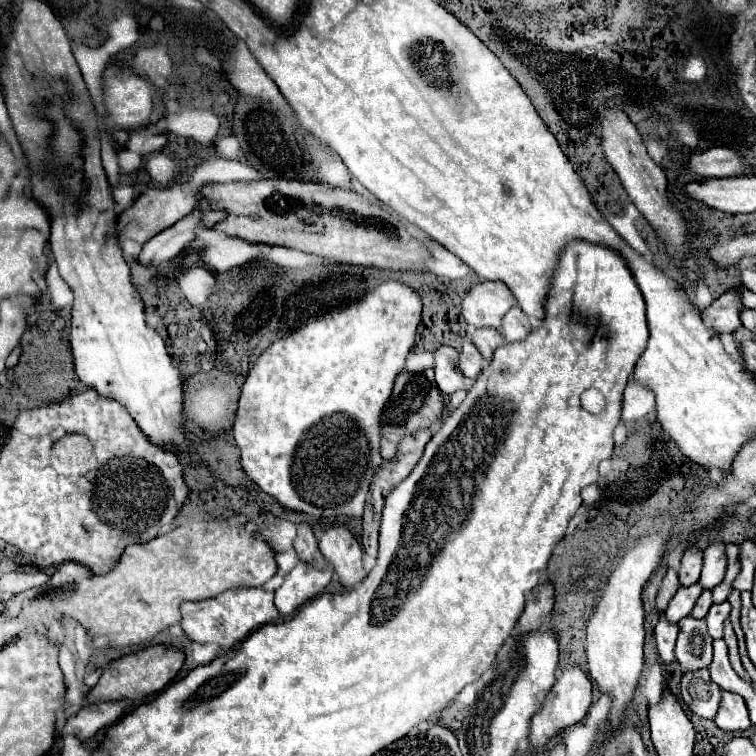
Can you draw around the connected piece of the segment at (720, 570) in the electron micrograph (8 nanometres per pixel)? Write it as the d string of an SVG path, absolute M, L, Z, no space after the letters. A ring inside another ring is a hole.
M713 543L703 551L703 571L699 585L703 589L713 589L719 581L723 581L727 569L727 557L725 557L725 545Z

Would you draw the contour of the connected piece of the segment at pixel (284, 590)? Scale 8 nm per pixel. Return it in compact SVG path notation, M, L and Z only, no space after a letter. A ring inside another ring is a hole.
M299 561L297 567L285 575L283 585L275 591L275 607L281 615L295 613L303 603L319 595L333 577L333 567L327 563L323 569L317 569L305 561Z

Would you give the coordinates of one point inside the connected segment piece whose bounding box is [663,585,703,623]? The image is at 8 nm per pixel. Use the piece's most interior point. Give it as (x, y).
(681, 605)

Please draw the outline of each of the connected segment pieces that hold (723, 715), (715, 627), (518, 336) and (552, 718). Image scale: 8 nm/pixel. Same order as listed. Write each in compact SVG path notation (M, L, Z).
M721 693L721 707L715 717L715 723L723 731L745 731L751 727L747 705L743 703L741 695L735 693Z
M725 601L721 605L713 605L705 617L705 623L707 623L707 629L709 629L709 635L713 639L719 639L723 637L723 621L729 617L729 611L731 611L731 605Z
M511 307L507 311L507 315L503 317L501 323L501 335L505 339L505 343L513 343L513 341L523 341L529 331L531 331L531 321L527 319L527 315L519 309L519 307Z
M569 665L567 669L563 669L559 679L551 687L551 691L547 693L541 711L537 711L531 719L531 735L529 735L531 745L535 749L541 749L561 729L579 723L587 715L587 709L589 709L591 701L593 701L593 685L591 685L589 677L581 671L581 667L579 665Z

